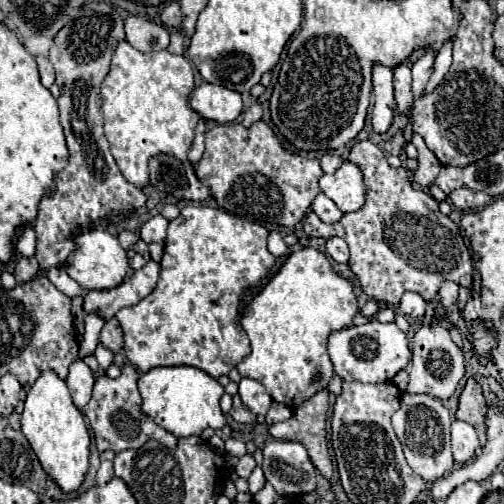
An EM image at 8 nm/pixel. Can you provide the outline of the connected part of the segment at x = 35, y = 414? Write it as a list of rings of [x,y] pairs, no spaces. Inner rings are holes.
[[[45,370],[35,384],[29,386],[21,414],[21,432],[29,440],[45,472],[61,486],[63,492],[73,492],[81,486],[89,468],[91,438],[83,414],[71,400],[65,380],[61,380],[53,370]]]

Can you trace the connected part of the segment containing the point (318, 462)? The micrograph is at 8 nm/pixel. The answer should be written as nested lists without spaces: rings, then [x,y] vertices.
[[[327,390],[317,392],[307,402],[297,406],[293,416],[285,422],[271,424],[269,432],[275,440],[293,440],[307,448],[313,464],[319,472],[329,480],[333,474],[331,458],[327,452],[327,438],[325,438],[325,420],[327,420],[329,398]]]

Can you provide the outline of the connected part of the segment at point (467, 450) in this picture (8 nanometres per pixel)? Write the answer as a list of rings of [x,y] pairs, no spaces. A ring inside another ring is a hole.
[[[455,420],[451,424],[451,447],[453,458],[459,464],[469,462],[475,456],[475,450],[479,446],[477,432],[469,422]]]

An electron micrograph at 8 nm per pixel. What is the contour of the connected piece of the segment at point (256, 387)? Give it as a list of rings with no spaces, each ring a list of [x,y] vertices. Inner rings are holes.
[[[243,378],[239,382],[239,396],[243,400],[243,406],[251,410],[253,414],[267,414],[273,402],[269,400],[269,394],[265,392],[265,388],[257,380],[251,380],[251,378]]]

